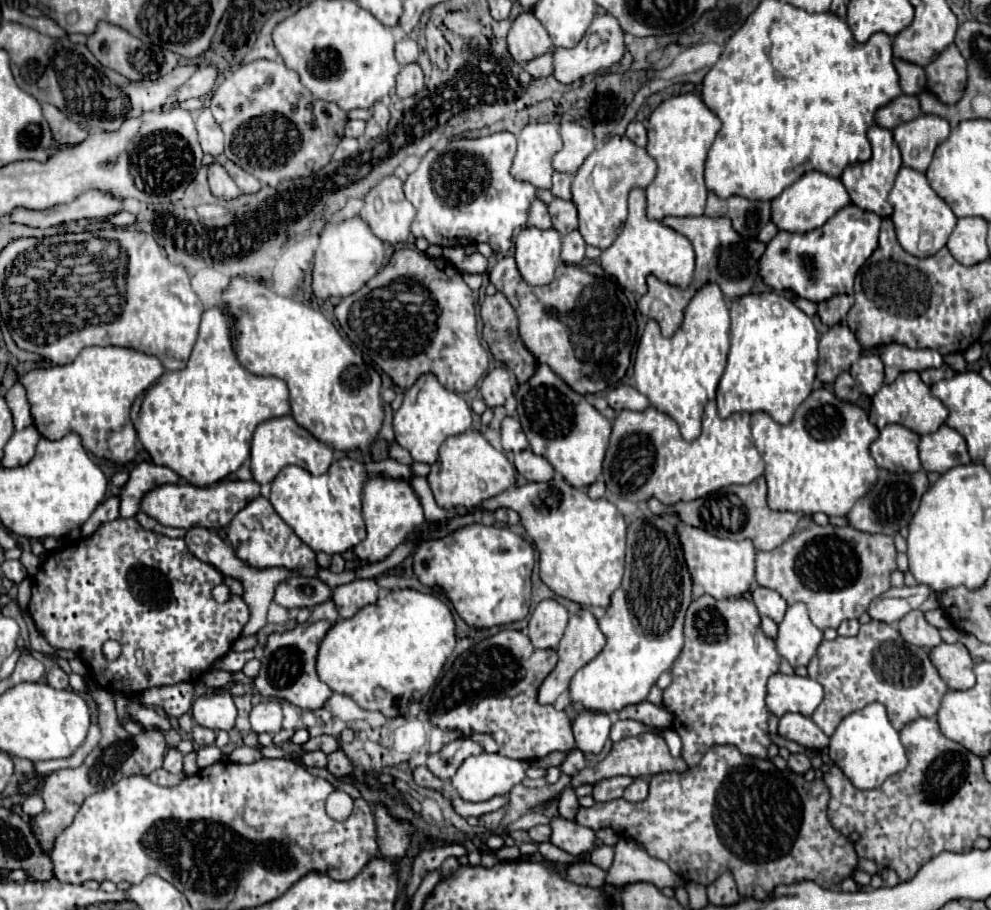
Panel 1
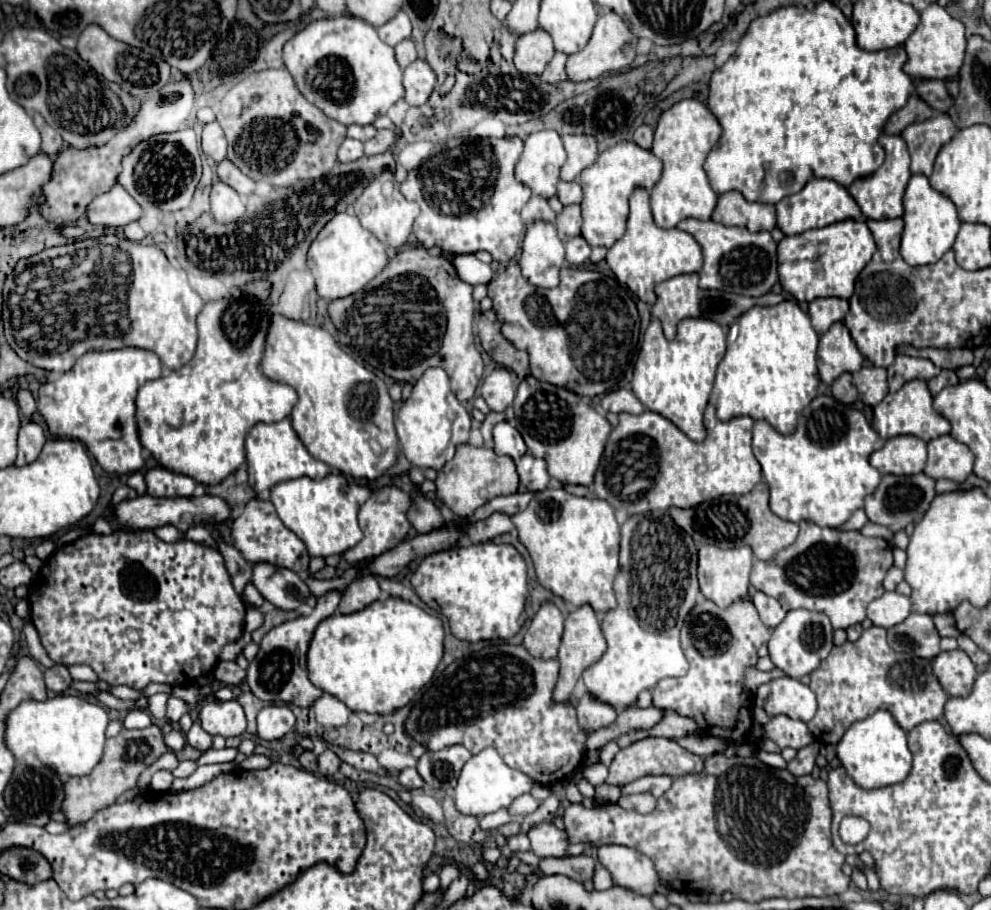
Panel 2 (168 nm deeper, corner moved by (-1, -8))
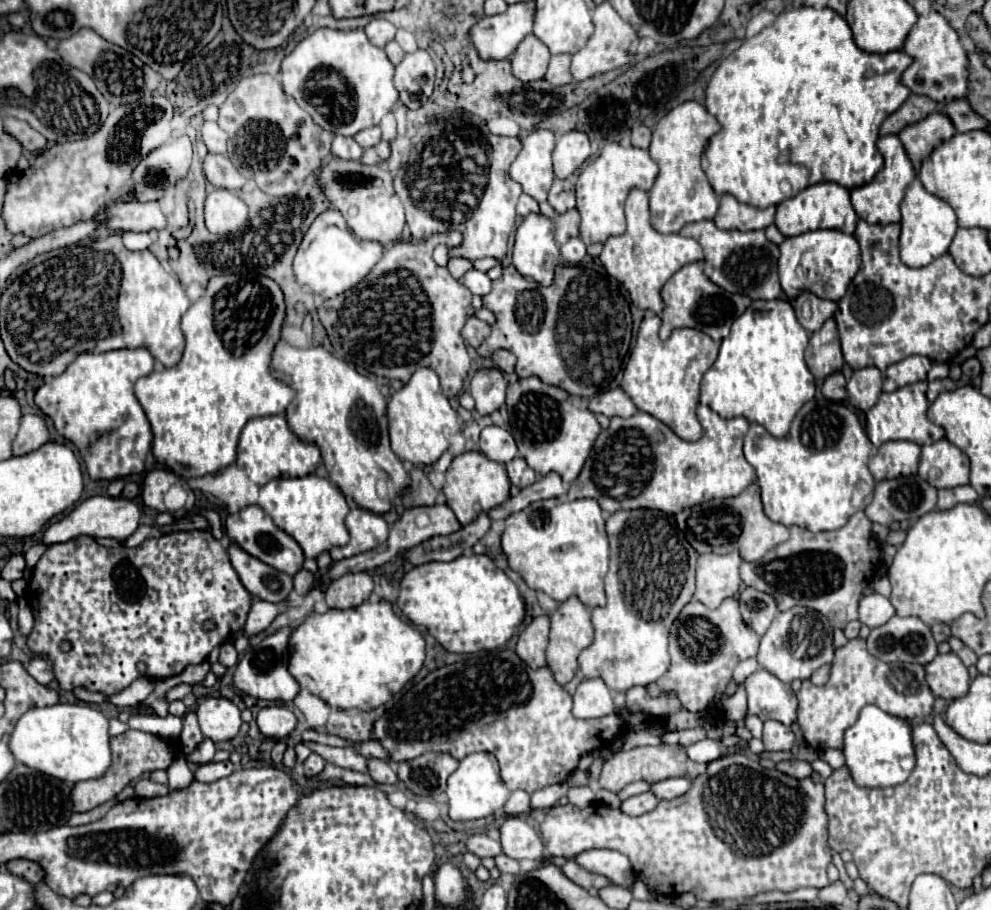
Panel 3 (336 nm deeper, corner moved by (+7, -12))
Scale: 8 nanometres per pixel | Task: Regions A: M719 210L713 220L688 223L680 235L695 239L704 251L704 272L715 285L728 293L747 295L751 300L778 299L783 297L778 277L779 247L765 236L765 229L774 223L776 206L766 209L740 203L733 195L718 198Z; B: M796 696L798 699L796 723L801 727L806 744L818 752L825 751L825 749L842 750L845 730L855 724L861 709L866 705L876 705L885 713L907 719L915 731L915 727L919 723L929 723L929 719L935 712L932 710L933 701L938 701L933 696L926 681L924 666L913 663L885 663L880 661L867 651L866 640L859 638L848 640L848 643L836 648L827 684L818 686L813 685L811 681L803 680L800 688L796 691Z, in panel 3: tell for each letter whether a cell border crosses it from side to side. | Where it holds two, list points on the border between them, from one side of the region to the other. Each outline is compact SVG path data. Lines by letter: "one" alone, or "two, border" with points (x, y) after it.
A: two, border (712, 220), (718, 227), (724, 229), (743, 231), (763, 230)
B: one

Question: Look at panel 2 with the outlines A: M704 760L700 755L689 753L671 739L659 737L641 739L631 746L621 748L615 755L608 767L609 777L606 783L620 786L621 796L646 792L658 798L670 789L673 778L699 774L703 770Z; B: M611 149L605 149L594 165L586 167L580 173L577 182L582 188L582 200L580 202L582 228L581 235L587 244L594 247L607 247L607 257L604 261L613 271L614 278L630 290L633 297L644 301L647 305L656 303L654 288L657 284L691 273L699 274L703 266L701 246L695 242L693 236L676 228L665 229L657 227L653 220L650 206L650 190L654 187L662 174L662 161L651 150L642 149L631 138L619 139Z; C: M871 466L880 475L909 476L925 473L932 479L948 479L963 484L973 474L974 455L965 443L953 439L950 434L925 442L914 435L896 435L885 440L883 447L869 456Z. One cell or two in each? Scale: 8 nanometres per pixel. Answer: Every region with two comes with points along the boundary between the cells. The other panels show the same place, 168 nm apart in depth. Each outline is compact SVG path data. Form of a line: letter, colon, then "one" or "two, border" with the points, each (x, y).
A: two, border (672, 778), (666, 774), (645, 775), (620, 786)
B: two, border (649, 191), (646, 188), (638, 187), (628, 197), (628, 214), (625, 230), (609, 249)
C: two, border (926, 442), (926, 460), (922, 471)

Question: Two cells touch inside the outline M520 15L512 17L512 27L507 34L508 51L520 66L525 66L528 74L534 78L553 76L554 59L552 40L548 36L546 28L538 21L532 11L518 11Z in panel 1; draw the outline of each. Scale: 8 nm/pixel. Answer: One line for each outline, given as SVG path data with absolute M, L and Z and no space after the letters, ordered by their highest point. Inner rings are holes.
M518 11L520 15L512 17L512 27L507 34L508 51L520 66L526 66L531 59L536 59L539 55L544 55L547 51L553 50L554 45L548 36L546 28L538 21L532 11Z
M553 50L547 51L544 55L539 55L536 59L531 59L530 62L526 63L525 70L534 78L553 76Z

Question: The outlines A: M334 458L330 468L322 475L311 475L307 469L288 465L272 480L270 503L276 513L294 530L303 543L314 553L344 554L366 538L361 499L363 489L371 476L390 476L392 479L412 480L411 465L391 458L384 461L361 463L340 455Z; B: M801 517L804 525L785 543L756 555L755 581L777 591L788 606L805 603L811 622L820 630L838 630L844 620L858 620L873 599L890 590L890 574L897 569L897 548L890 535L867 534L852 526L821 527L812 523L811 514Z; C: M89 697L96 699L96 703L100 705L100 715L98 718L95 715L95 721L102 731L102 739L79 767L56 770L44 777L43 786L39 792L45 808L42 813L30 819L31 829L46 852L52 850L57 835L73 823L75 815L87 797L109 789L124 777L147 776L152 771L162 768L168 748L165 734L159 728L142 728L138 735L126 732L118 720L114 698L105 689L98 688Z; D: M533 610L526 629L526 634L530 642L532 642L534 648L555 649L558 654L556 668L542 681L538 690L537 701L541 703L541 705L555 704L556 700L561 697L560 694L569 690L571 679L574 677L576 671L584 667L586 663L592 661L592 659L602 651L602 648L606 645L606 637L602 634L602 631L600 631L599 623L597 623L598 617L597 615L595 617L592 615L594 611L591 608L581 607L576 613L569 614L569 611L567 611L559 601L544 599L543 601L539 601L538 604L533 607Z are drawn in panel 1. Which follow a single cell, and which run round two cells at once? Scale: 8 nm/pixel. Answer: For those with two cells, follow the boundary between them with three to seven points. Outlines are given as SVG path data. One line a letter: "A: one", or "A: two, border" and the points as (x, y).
A: one
B: one
C: one
D: two, border (569, 614), (563, 634), (556, 645), (557, 649)

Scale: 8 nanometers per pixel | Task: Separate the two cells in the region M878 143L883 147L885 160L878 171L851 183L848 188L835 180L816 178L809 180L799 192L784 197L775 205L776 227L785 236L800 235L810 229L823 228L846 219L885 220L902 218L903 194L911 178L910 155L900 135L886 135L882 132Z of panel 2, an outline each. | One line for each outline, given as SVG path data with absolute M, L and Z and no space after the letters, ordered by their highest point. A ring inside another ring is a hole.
M882 132L878 143L883 147L885 160L878 171L851 183L848 191L859 206L864 220L885 220L902 218L904 208L902 204L903 194L907 182L911 178L910 155L907 145L900 135L886 135Z
M816 178L809 180L799 192L784 197L775 205L776 227L781 229L785 236L800 235L810 229L823 228L846 219L864 220L859 206L852 199L848 188L839 185L835 180Z

